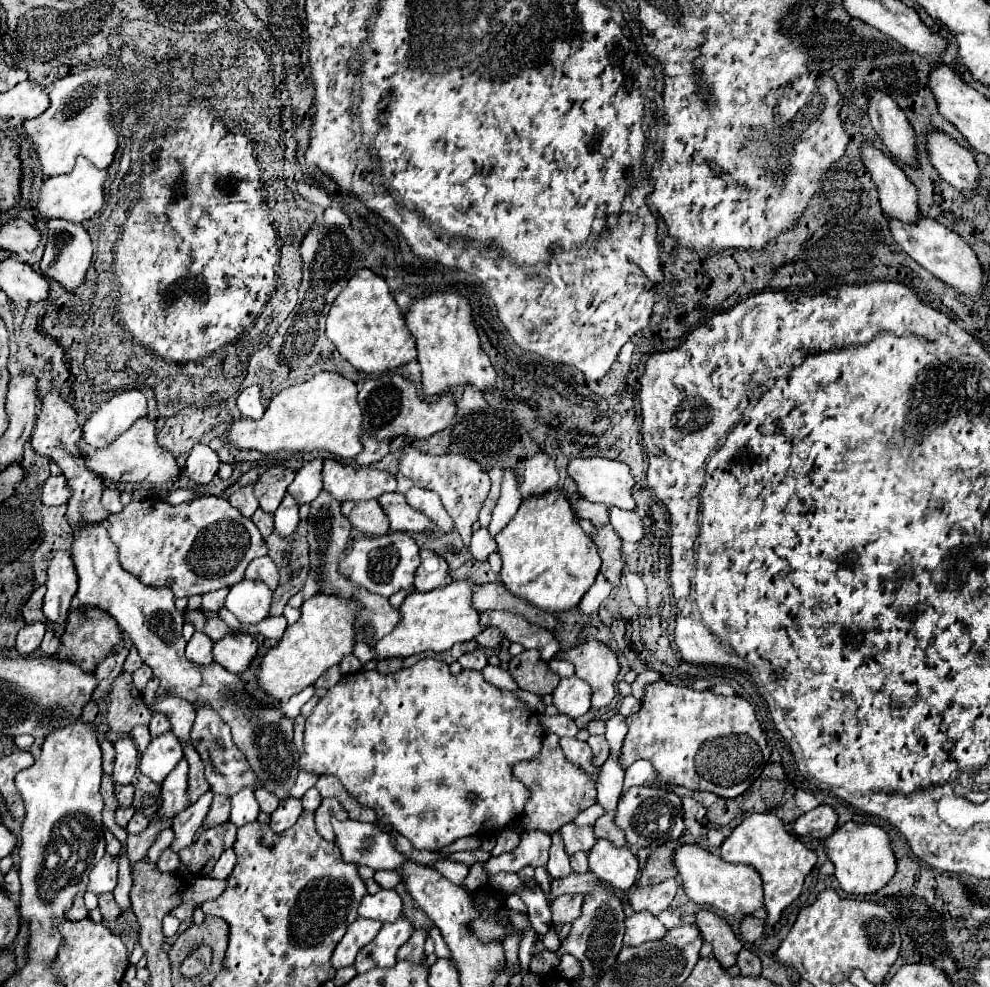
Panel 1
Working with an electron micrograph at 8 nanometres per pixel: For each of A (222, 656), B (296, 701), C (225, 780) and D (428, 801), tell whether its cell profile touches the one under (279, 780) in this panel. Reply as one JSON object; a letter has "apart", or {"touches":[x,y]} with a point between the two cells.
{"A":{"touches":[224,668]},"B":{"touches":[283,714]},"C":{"touches":[232,739]},"D":{"touches":[298,763]}}

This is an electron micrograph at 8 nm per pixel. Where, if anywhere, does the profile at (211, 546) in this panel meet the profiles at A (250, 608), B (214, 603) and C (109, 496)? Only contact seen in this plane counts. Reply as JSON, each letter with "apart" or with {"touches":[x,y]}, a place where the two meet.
{"A":{"touches":[236,583]},"B":{"touches":[214,590]},"C":{"touches":[118,512]}}

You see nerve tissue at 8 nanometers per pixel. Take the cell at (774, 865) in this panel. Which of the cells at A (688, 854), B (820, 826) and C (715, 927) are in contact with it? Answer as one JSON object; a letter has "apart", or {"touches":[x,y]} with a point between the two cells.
{"A":{"touches":[754,870]},"B":{"touches":[797,835]},"C":"apart"}

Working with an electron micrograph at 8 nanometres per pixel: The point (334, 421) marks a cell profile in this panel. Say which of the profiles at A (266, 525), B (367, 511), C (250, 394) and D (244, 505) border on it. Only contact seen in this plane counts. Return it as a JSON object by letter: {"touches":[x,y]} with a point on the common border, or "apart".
{"A":"apart","B":"apart","C":{"touches":[253,418]},"D":"apart"}

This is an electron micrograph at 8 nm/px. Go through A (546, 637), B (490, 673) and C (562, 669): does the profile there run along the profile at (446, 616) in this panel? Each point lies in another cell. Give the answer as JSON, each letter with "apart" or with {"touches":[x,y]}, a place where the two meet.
{"A":{"touches":[478,620]},"B":"apart","C":"apart"}

